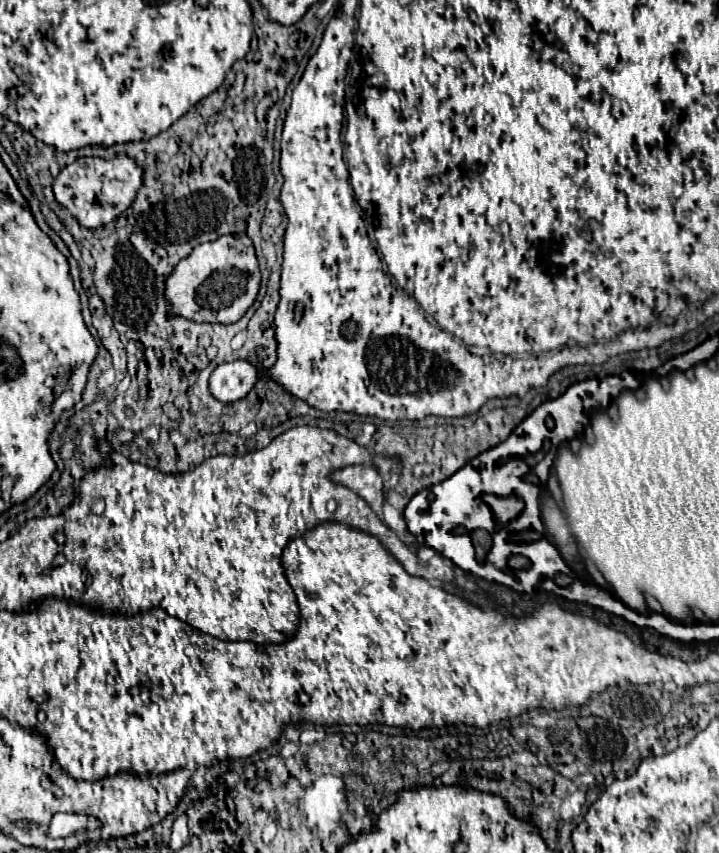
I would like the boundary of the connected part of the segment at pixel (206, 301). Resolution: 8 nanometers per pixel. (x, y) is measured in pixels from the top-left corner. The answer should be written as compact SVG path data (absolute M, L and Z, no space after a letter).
M224 235L212 243L196 245L192 249L192 253L188 257L184 257L184 261L180 261L180 265L176 265L176 269L172 271L172 275L166 281L164 297L168 301L170 317L184 317L184 319L196 321L196 323L230 325L230 323L238 321L246 313L246 309L254 303L254 299L258 295L258 287L260 287L260 269L258 269L252 241L246 235L236 235L236 237Z

